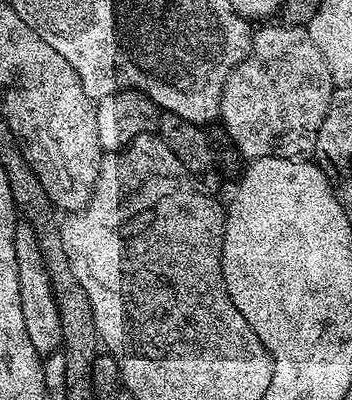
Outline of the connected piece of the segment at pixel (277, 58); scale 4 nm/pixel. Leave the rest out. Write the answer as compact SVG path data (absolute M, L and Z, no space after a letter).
M265 24L253 31L253 43L249 55L227 76L221 97L220 125L230 133L237 150L246 159L295 158L312 155L323 116L331 104L335 83L323 60L323 52L315 48L308 29L299 26Z

